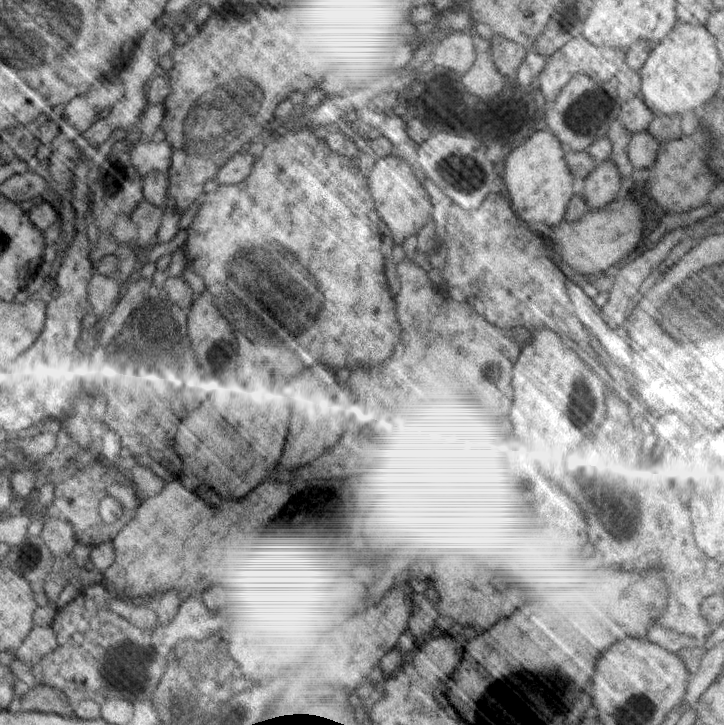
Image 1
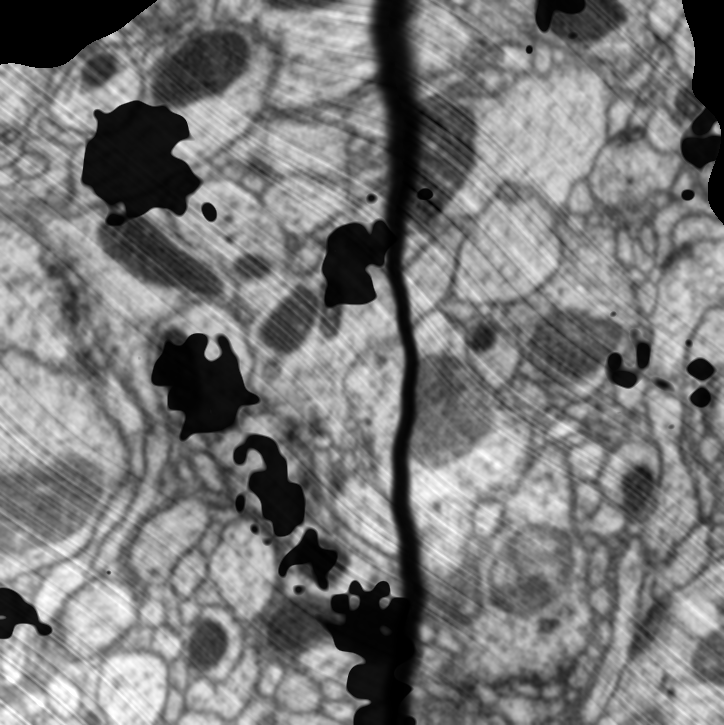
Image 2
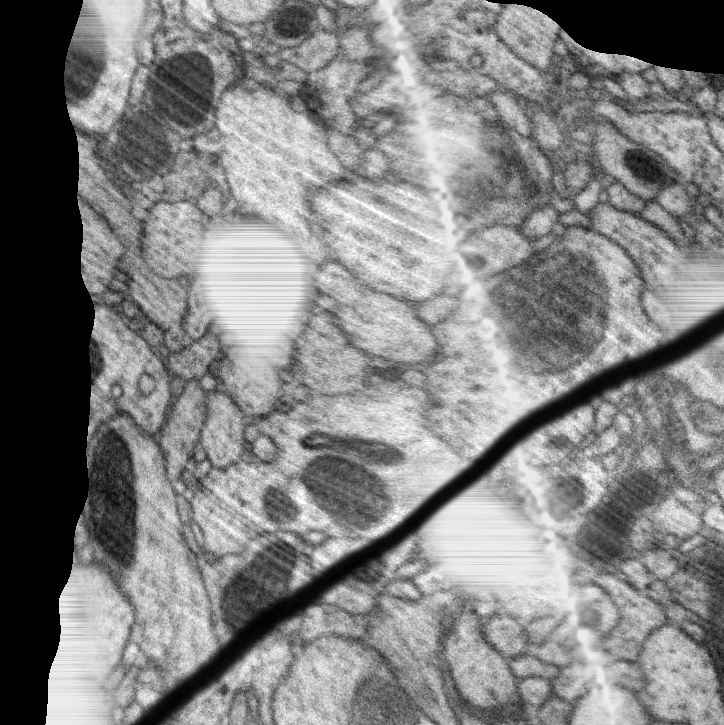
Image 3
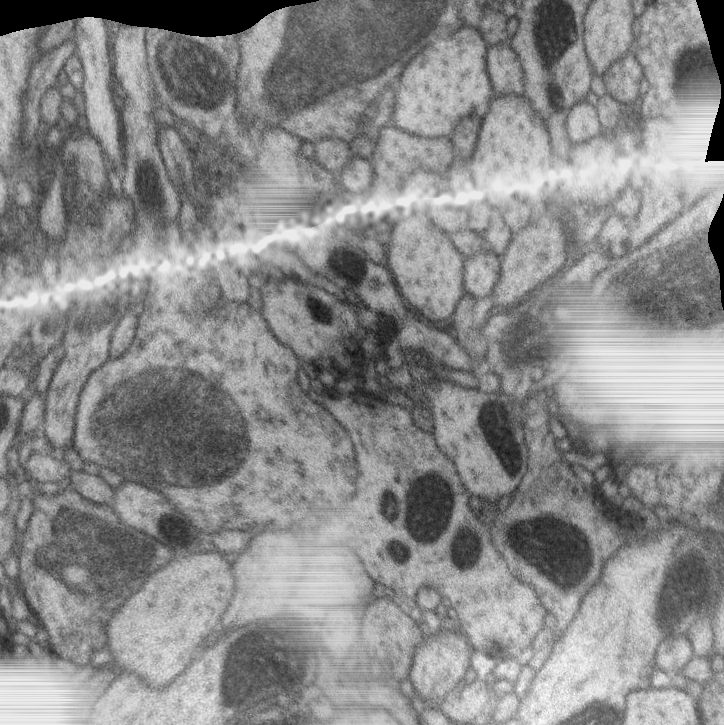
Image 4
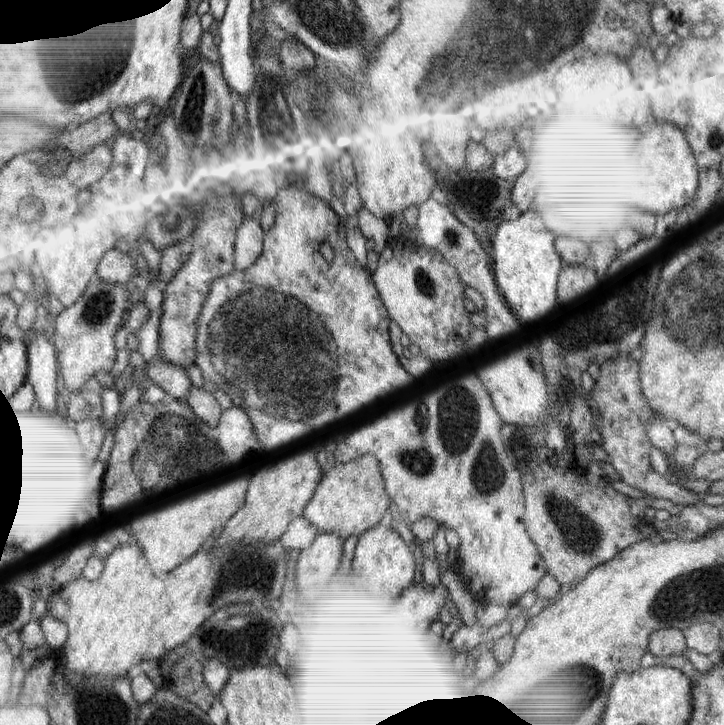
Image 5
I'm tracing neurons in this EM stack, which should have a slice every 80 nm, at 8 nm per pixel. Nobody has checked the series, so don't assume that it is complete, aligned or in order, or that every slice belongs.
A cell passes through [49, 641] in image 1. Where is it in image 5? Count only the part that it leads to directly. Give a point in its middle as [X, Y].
[29, 722]

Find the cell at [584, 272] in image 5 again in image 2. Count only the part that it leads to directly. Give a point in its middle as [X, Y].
[189, 570]

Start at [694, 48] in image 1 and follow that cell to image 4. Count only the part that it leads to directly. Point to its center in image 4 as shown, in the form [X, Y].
[514, 150]

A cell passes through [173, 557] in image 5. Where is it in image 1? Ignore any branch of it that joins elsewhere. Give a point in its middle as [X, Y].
[233, 444]

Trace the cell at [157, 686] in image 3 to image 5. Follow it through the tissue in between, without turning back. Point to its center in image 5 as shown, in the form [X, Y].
[665, 643]

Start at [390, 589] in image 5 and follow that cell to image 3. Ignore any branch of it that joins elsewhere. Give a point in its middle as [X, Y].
[249, 382]

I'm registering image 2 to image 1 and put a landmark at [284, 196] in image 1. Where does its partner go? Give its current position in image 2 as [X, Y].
[430, 504]

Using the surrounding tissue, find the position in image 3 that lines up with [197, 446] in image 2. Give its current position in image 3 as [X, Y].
[409, 581]

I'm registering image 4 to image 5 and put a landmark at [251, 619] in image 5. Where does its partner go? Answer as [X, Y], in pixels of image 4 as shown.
[288, 705]

